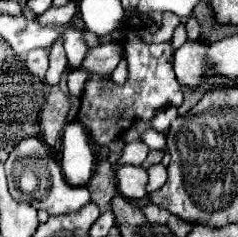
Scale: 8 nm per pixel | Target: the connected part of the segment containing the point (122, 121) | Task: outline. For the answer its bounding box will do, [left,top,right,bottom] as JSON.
[77,27,183,147]

